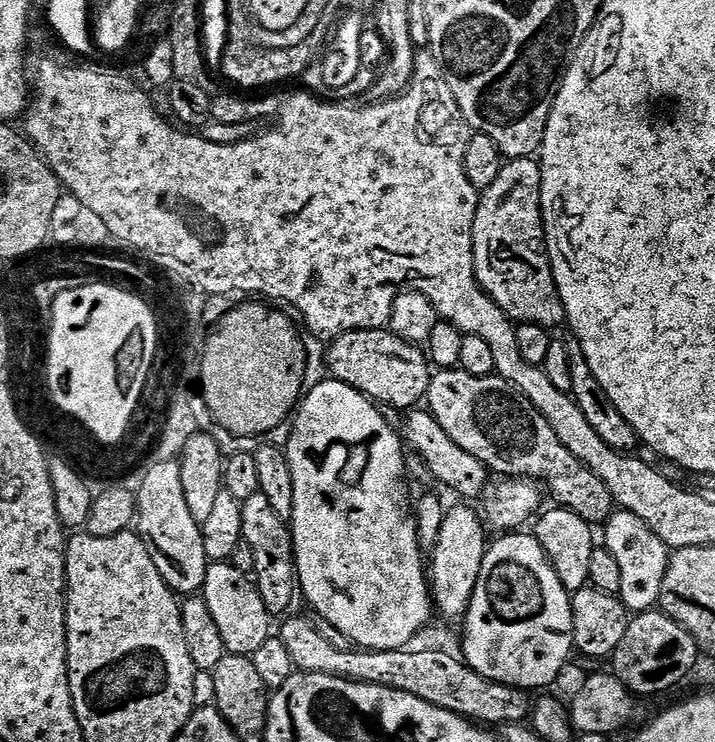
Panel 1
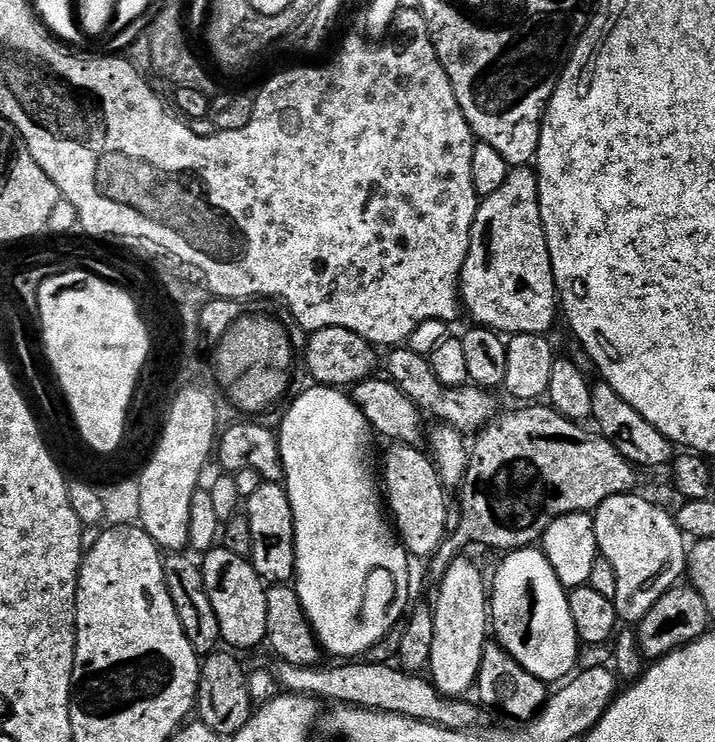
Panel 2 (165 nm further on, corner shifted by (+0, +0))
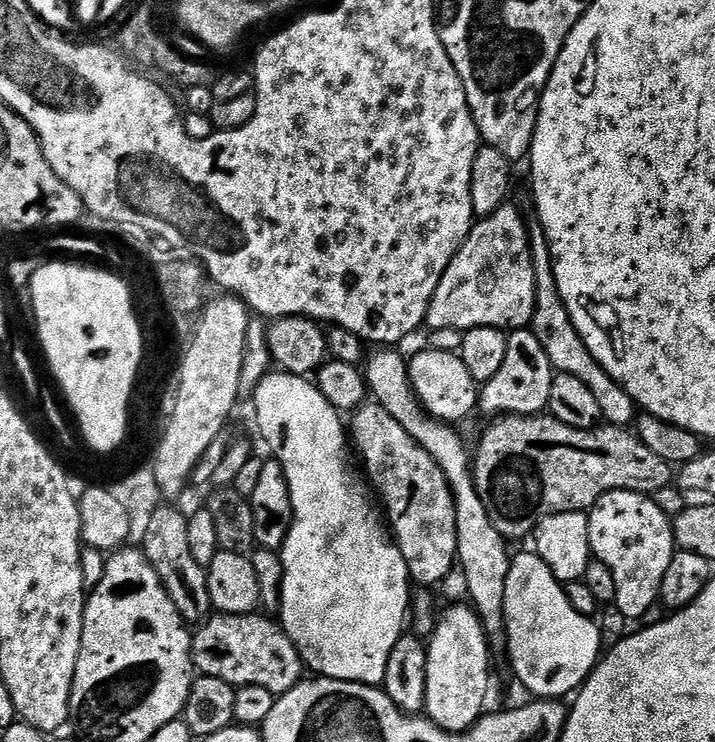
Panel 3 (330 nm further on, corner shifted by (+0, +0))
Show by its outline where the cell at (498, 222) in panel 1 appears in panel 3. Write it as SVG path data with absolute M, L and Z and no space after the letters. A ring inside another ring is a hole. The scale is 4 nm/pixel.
M505 202L501 208L494 210L494 214L477 219L472 225L470 234L466 238L466 242L458 250L458 254L454 254L454 258L450 262L450 266L446 270L446 274L442 274L442 282L438 282L438 290L434 290L434 298L428 307L427 327L432 332L438 330L450 330L457 328L460 332L468 332L472 328L503 328L505 330L524 330L531 325L534 318L534 306L536 305L536 283L534 282L534 262L532 261L532 247L528 241L529 221L524 221L524 216L518 209L512 205L512 202Z

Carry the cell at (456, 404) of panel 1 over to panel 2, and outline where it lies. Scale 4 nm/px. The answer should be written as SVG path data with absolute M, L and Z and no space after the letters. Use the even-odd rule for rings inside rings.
M396 346L388 356L387 379L392 380L402 390L402 394L409 396L415 402L421 413L433 416L433 421L448 424L457 428L462 434L476 434L485 425L491 423L498 415L496 400L491 391L475 386L461 386L447 388L434 374L429 357L419 356L411 352L407 346Z

